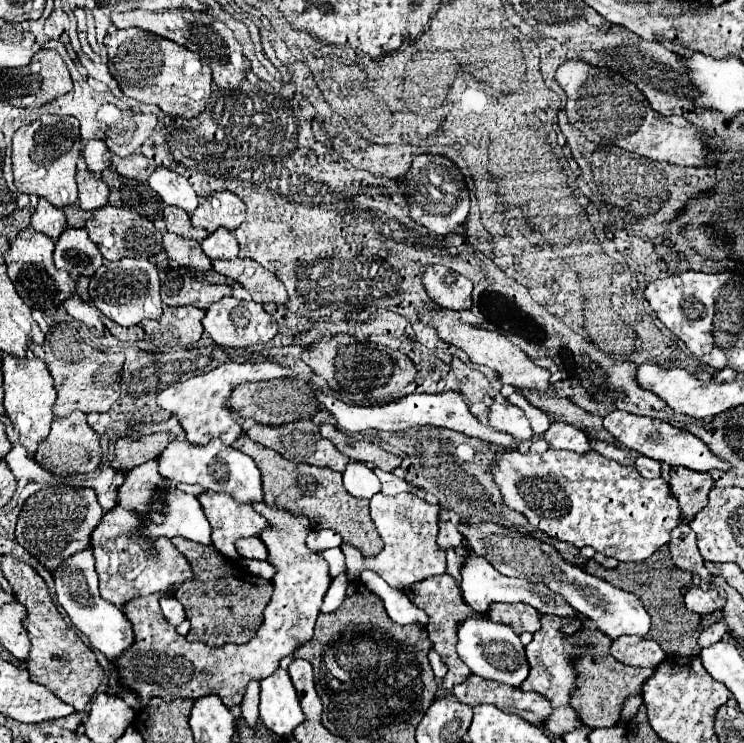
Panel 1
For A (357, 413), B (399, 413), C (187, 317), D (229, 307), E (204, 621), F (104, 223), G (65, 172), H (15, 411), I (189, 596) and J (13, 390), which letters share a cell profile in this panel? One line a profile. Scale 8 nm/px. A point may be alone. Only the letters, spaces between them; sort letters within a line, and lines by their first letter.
A B
C
D
E I
F
G
H J

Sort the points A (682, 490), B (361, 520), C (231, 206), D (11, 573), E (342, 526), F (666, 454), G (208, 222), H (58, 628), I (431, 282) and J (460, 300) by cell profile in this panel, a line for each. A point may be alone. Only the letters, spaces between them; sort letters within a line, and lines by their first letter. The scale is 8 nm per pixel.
A
B E
C G
D H
F
I J

